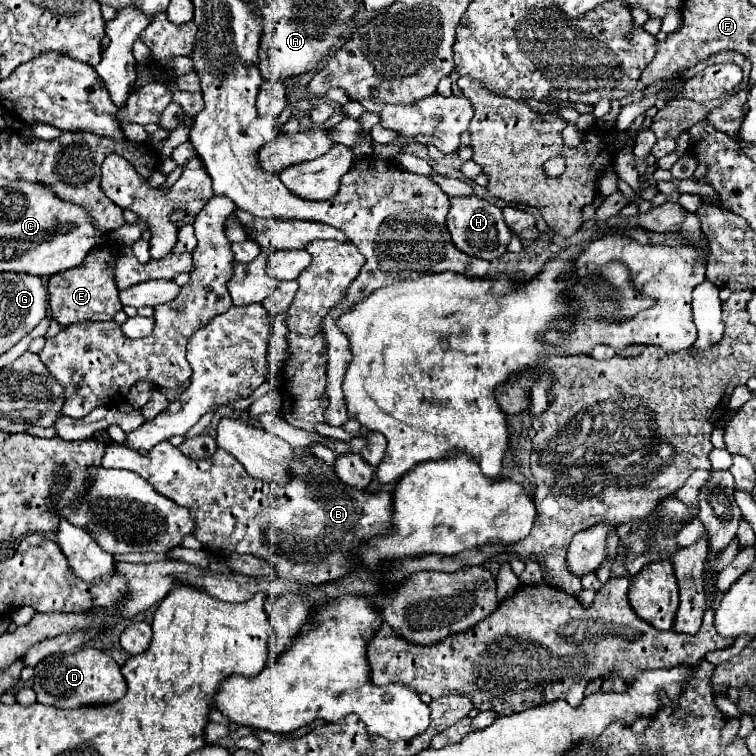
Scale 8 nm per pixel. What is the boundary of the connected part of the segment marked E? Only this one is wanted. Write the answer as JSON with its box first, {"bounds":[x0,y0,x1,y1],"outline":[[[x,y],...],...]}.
{"bounds":[48,245,122,326],"outline":[[[105,245],[92,248],[90,254],[84,258],[84,264],[60,272],[48,280],[48,306],[52,310],[52,318],[60,326],[78,324],[84,320],[102,322],[112,320],[112,316],[122,308],[118,300],[118,288],[114,284],[114,262],[120,250],[107,250]]]}

